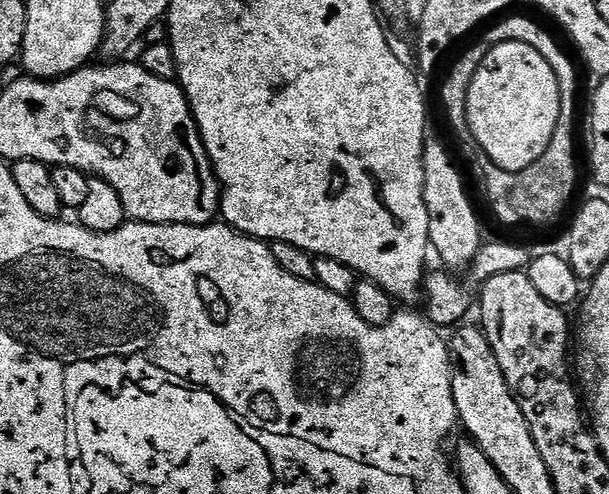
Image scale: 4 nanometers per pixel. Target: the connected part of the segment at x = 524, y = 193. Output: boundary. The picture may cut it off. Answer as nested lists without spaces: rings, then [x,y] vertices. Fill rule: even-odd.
[[[516,16],[513,20],[501,19],[487,29],[486,39],[494,44],[501,44],[507,40],[523,40],[526,46],[534,46],[546,62],[554,70],[560,87],[560,126],[554,130],[554,138],[550,146],[538,158],[534,166],[521,172],[507,172],[502,170],[491,160],[485,152],[475,148],[476,139],[468,125],[466,102],[468,91],[465,88],[452,88],[452,84],[442,84],[440,100],[444,103],[444,112],[452,123],[454,131],[461,136],[460,140],[466,149],[471,150],[469,158],[476,163],[480,176],[484,179],[484,192],[496,211],[496,216],[504,224],[548,224],[556,220],[564,212],[564,207],[572,200],[572,191],[576,188],[576,64],[577,61],[567,56],[560,49],[560,44],[539,24],[528,16]]]

